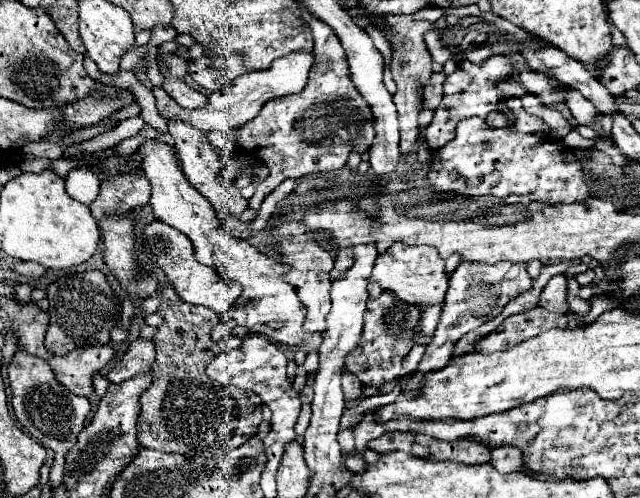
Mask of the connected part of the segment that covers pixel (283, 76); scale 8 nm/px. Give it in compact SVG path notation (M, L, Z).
M297 51L297 53L291 53L287 57L273 61L273 67L269 71L243 73L243 75L235 77L233 81L225 83L219 91L209 93L209 97L207 97L209 101L205 105L205 133L209 133L209 131L231 131L231 129L247 123L255 115L259 115L261 107L267 101L271 101L275 97L299 93L307 83L307 73L309 73L311 65L313 65L313 53Z

